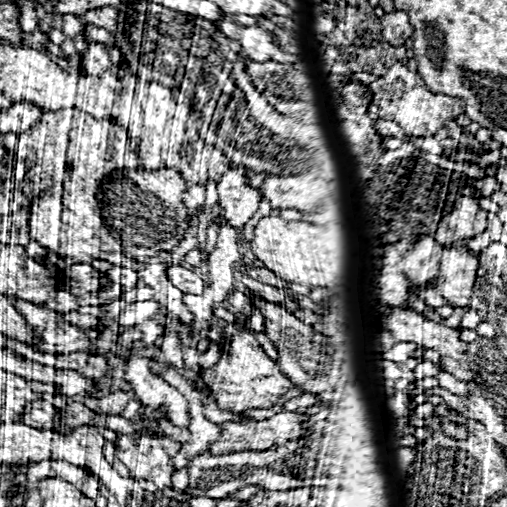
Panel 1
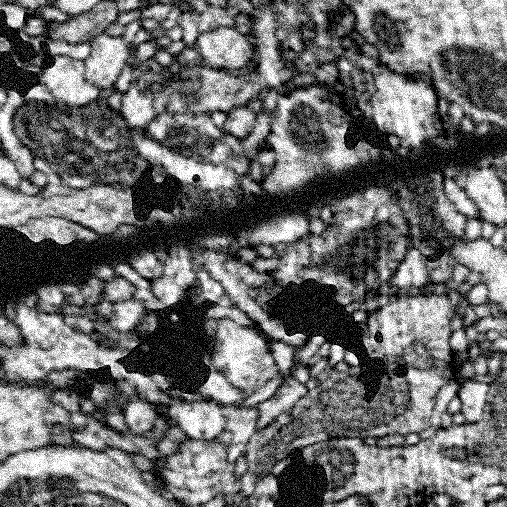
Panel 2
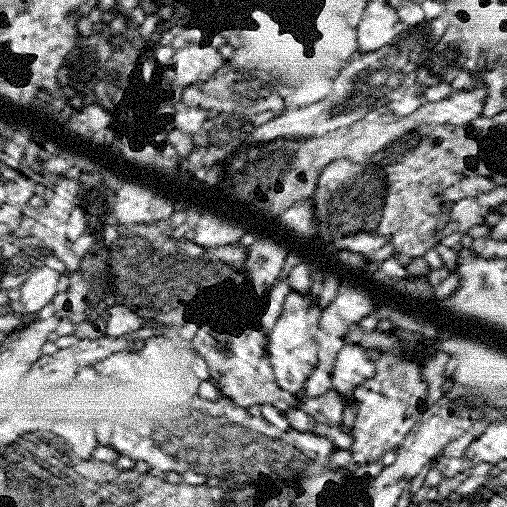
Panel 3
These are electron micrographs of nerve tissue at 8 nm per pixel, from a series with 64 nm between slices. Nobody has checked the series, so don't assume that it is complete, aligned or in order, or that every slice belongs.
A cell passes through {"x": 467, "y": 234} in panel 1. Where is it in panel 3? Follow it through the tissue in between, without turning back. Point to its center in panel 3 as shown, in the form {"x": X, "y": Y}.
{"x": 51, "y": 227}

